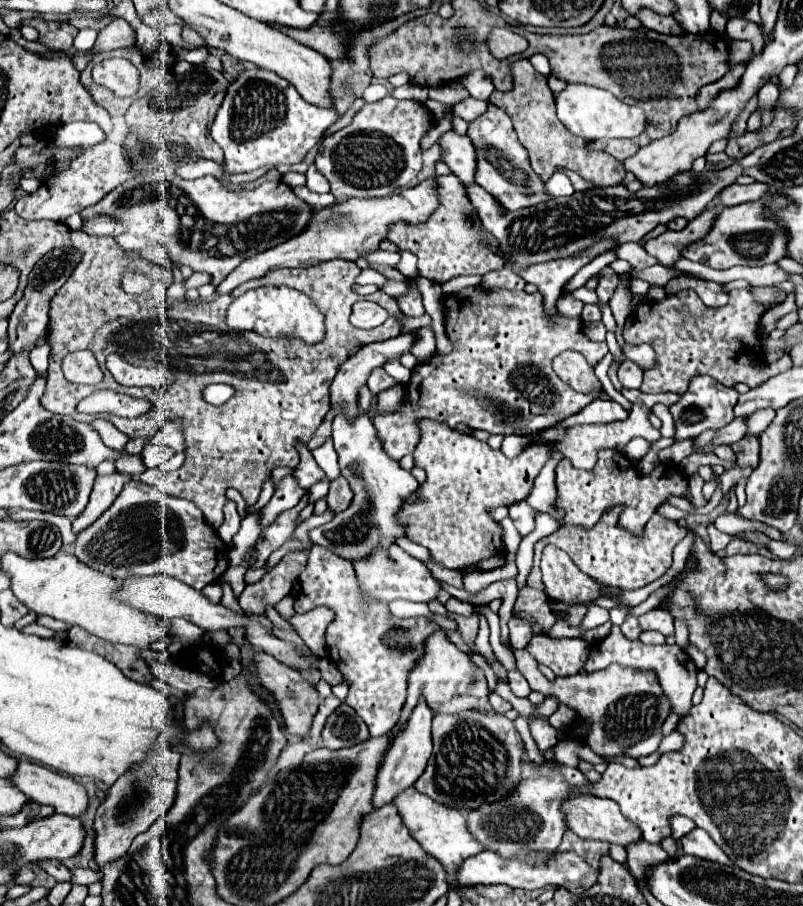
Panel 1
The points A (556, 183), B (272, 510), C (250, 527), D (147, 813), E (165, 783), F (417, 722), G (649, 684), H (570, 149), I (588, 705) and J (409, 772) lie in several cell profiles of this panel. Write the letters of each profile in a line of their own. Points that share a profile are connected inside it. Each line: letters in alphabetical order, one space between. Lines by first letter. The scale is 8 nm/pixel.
A
B
C
D E
F J
G I
H

